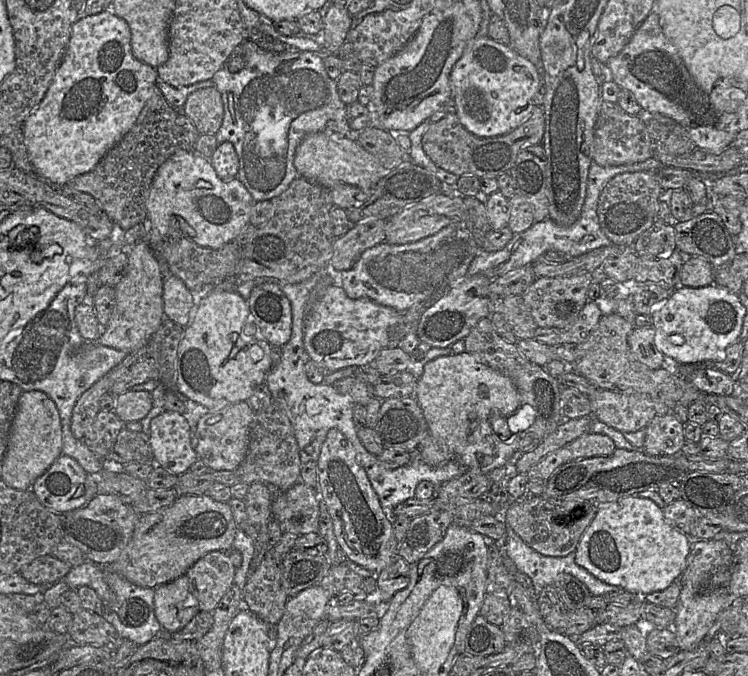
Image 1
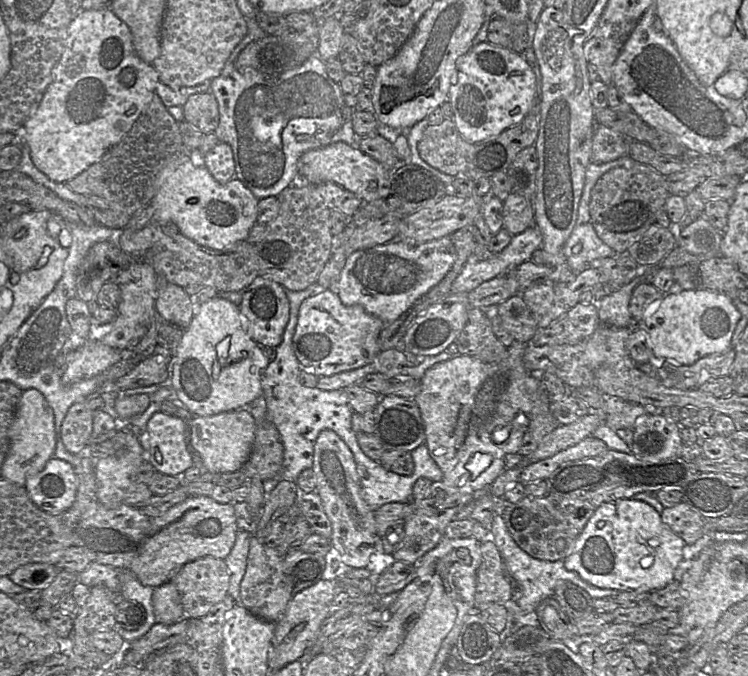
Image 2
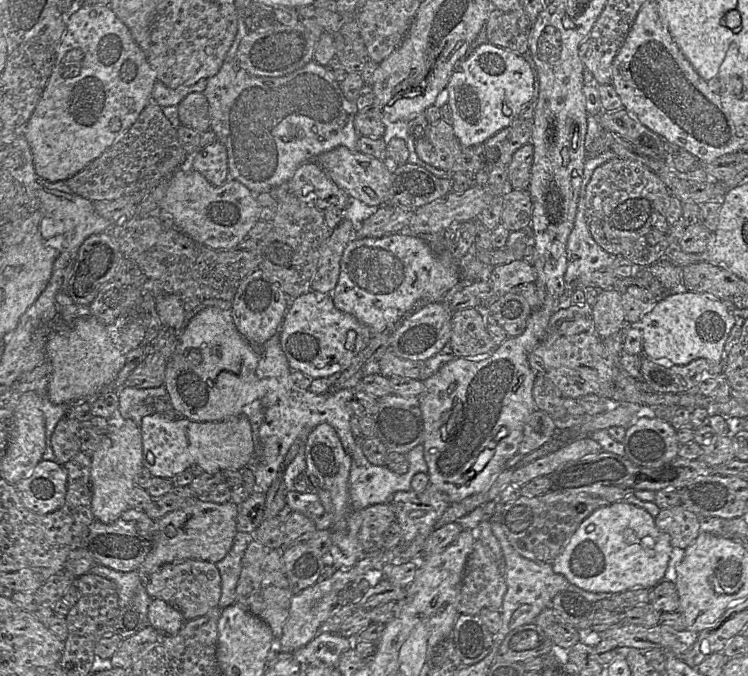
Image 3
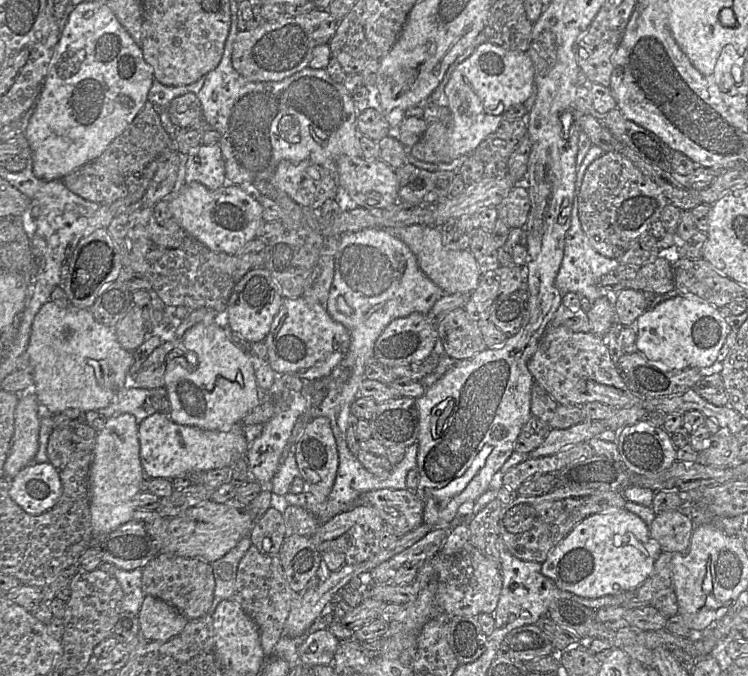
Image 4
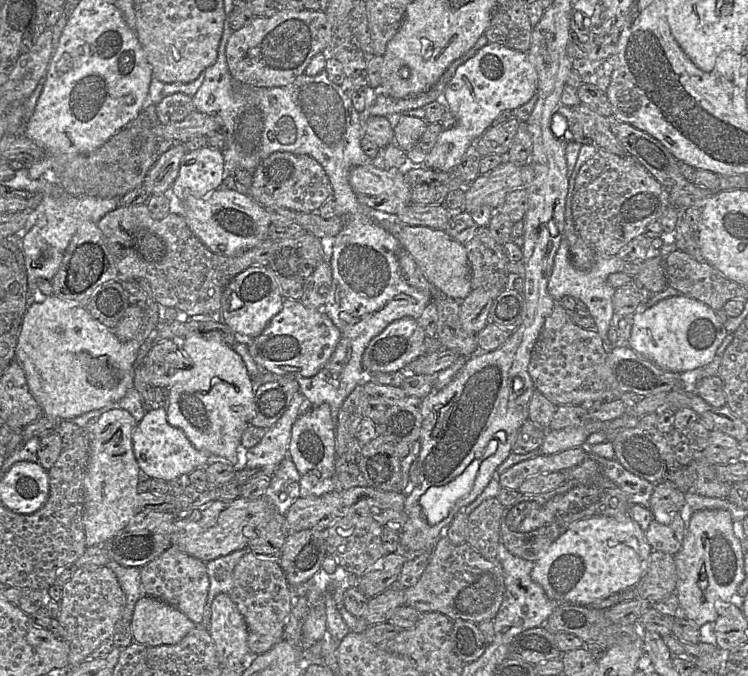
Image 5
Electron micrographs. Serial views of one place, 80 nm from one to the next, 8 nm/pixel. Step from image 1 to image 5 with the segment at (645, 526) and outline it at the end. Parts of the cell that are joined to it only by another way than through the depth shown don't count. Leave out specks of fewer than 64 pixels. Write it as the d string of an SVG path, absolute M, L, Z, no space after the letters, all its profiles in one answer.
M592 516L570 524L534 562L531 578L559 603L588 605L634 588L645 573L652 547L632 518Z

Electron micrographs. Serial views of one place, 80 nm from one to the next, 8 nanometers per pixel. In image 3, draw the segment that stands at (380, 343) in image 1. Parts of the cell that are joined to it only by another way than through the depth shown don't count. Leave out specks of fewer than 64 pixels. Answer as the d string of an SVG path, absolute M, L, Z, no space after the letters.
M313 291L293 299L280 325L280 346L292 370L324 378L346 370L372 338L369 328L351 314L338 310L331 295Z

